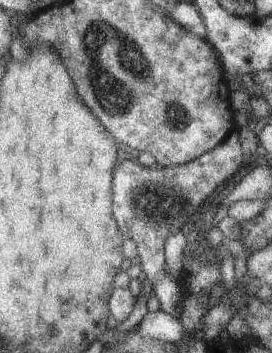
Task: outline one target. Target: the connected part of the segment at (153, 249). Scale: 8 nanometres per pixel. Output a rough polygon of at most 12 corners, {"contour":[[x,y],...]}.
{"contour":[[234,127],[185,164],[113,170],[113,216],[136,244],[159,309],[182,290],[165,238],[193,222],[241,168]]}

